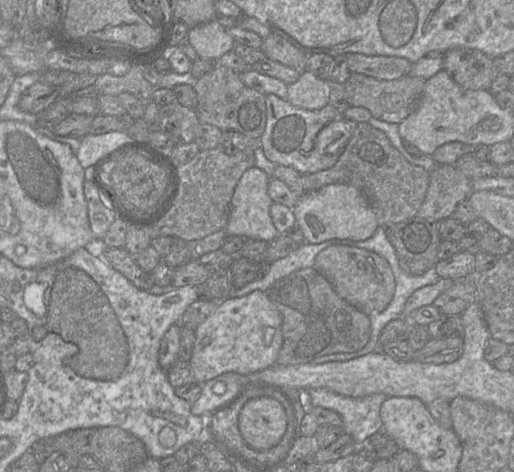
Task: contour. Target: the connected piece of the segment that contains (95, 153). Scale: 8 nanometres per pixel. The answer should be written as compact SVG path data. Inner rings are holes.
M110 131L97 135L88 133L80 140L76 157L84 169L90 166L96 169L105 158L132 140L126 131Z

